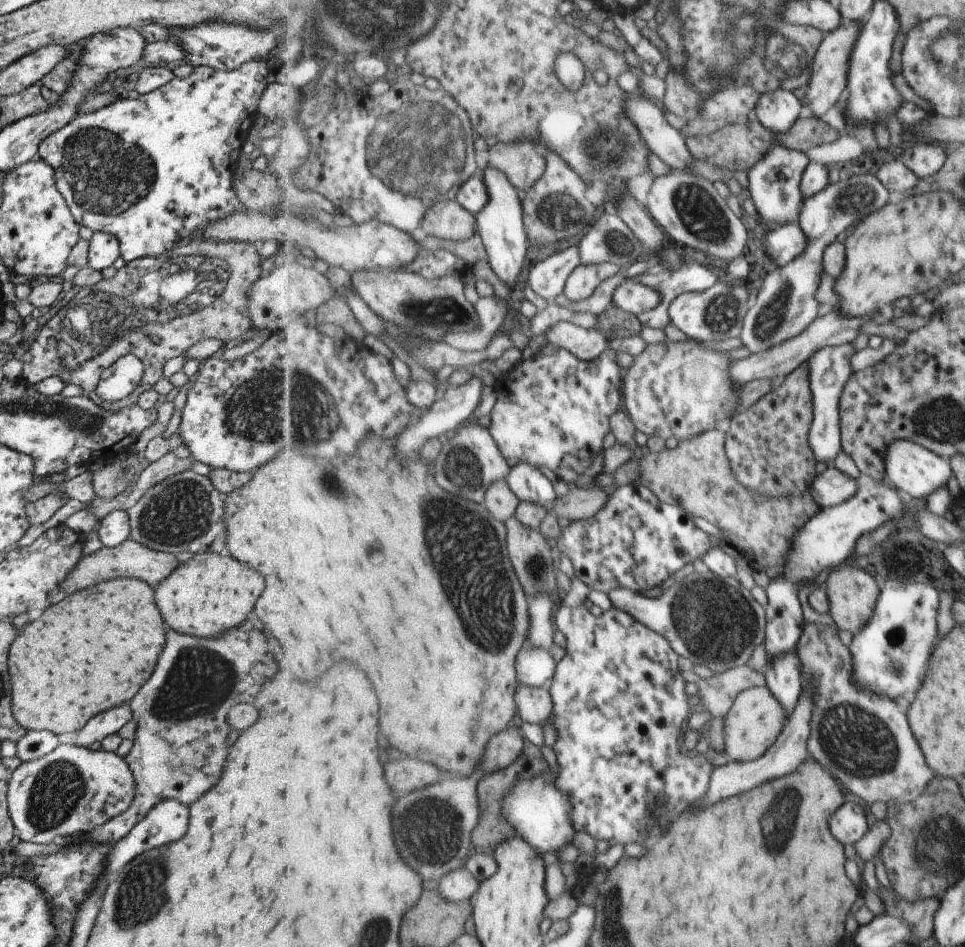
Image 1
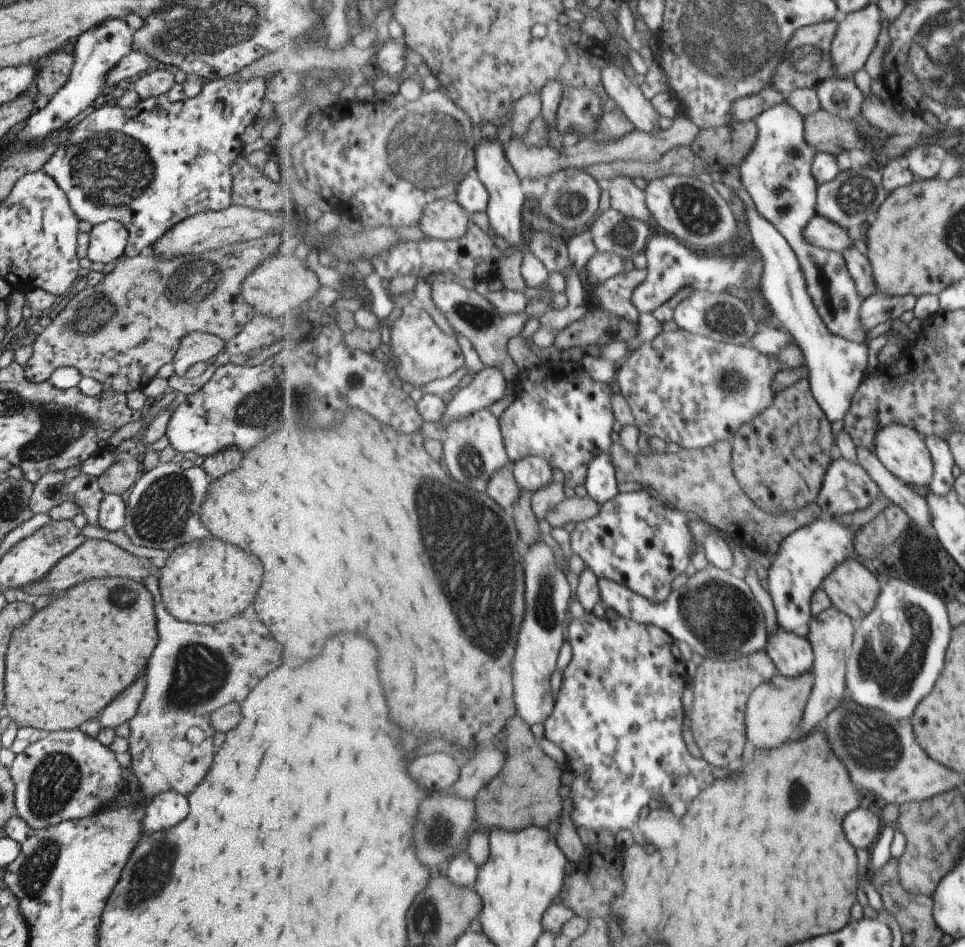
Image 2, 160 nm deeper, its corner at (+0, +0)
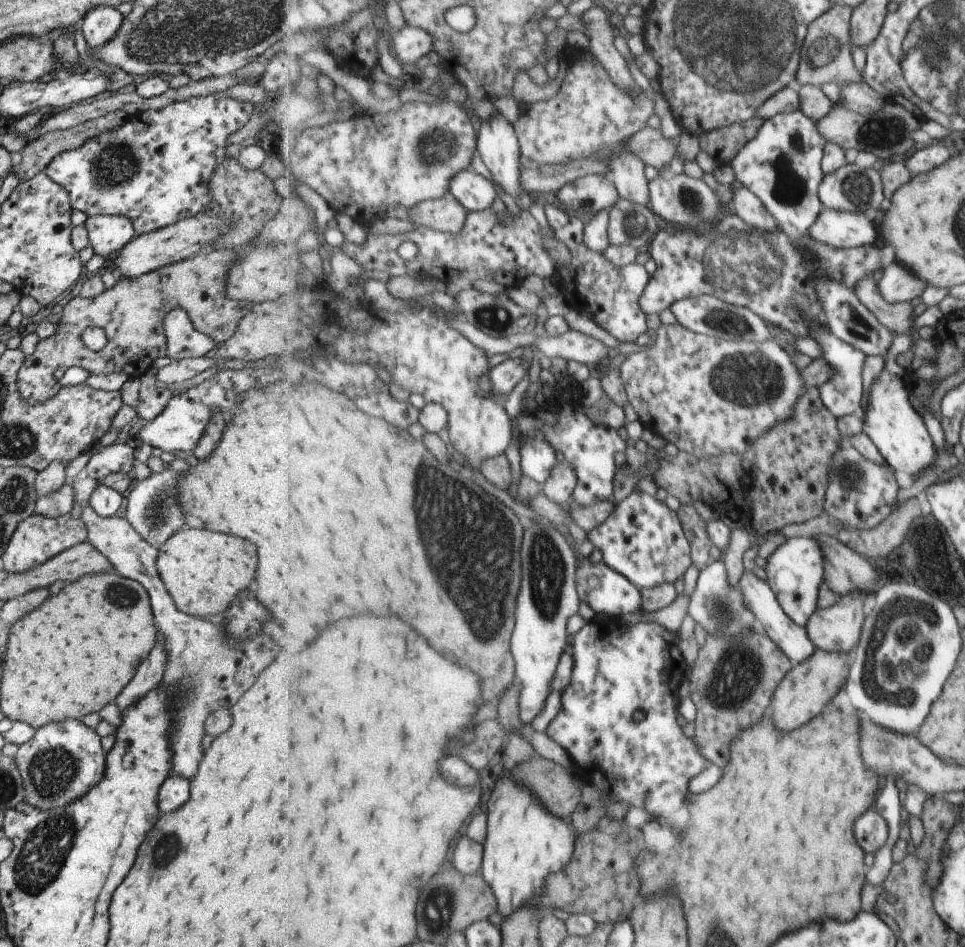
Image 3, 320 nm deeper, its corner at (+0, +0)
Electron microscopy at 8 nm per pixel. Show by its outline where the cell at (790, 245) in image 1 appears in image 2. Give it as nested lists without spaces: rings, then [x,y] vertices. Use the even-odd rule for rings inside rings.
[[[817,215],[811,220],[810,224],[806,226],[804,235],[812,245],[838,253],[855,248],[852,234],[848,228],[823,215]]]

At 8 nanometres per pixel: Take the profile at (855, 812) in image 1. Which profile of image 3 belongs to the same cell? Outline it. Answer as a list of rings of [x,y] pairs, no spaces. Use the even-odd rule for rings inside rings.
[[[871,808],[855,824],[855,834],[859,838],[859,844],[867,852],[872,852],[875,855],[878,850],[881,850],[887,844],[887,840],[889,840],[887,819],[875,808]]]

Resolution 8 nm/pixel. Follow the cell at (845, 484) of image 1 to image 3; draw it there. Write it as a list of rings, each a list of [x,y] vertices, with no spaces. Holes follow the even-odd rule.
[[[844,444],[830,464],[830,484],[826,494],[825,511],[837,518],[847,530],[871,530],[893,514],[898,505],[899,482],[889,463],[876,463],[851,444]]]

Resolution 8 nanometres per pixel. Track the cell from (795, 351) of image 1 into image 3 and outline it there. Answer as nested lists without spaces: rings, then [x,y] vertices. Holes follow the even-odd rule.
[[[897,258],[883,270],[879,286],[883,296],[890,303],[902,303],[915,300],[927,288],[927,283],[918,277],[907,265]]]

